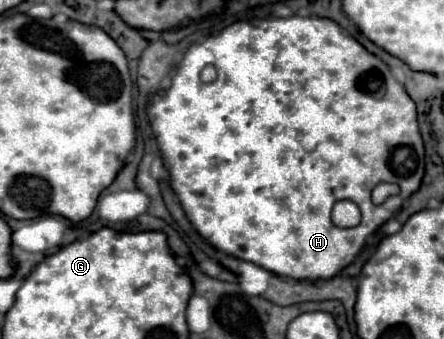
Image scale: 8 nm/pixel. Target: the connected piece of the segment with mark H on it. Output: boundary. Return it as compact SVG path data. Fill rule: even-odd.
M269 16L267 18L254 18L253 21L239 21L229 27L225 27L219 35L205 39L199 45L189 47L185 53L183 61L177 67L177 75L173 77L171 89L159 97L153 97L153 105L147 109L153 133L155 133L155 119L157 119L157 145L161 151L161 157L165 161L165 167L171 175L171 187L177 193L187 219L193 223L193 227L199 231L203 239L207 239L211 245L217 249L225 251L227 255L233 255L237 259L245 259L251 263L257 263L259 267L265 267L267 271L281 275L281 277L291 277L297 281L319 281L319 279L331 279L339 271L343 271L355 255L363 249L365 239L379 229L395 211L401 209L403 201L409 199L421 185L423 171L425 171L425 153L423 153L423 141L419 135L417 127L417 109L413 99L407 95L405 87L391 75L389 67L371 55L357 39L353 39L343 27L339 27L331 19L323 17L293 17L280 18ZM205 65L215 65L217 69L217 79L213 83L203 83L199 73ZM379 183L397 183L401 187L401 193L397 197L389 197L383 205L375 205L371 201L371 191ZM339 199L349 199L359 205L361 209L361 223L359 227L351 229L341 229L333 225L331 221L331 209Z

